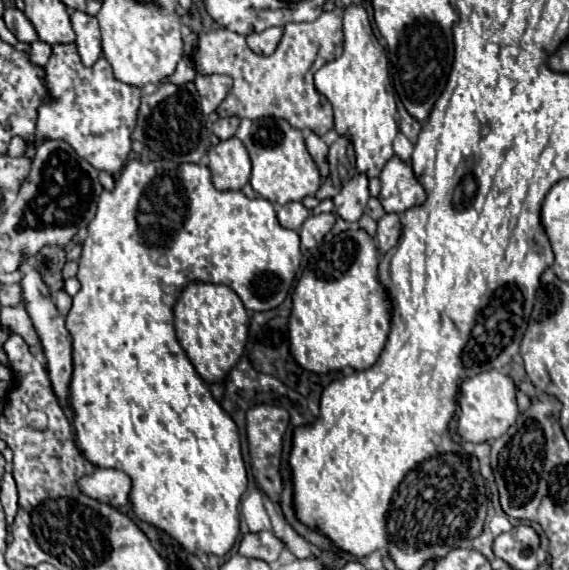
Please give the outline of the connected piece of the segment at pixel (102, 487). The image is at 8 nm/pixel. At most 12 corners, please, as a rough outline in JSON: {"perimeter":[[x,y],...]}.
{"perimeter":[[95,469],[77,485],[87,497],[111,507],[127,503],[129,477]]}

